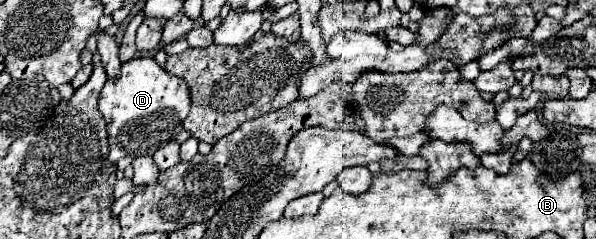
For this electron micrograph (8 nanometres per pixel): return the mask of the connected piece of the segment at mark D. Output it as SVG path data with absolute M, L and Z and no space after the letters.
M135 57L123 63L117 81L107 81L99 111L105 117L109 133L109 159L117 163L121 157L153 155L159 149L159 133L181 133L183 121L189 113L189 87L181 77L167 73L153 57Z

